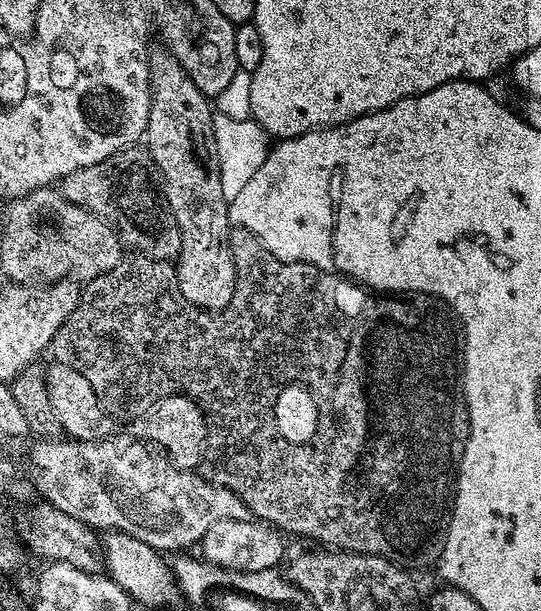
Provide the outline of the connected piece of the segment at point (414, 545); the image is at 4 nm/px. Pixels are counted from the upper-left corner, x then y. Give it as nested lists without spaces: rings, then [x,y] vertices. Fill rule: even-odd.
[[[243,228],[233,229],[230,234],[230,241],[232,243],[232,253],[236,259],[236,283],[234,284],[234,296],[230,296],[230,304],[227,308],[219,312],[209,312],[200,310],[196,306],[191,306],[186,300],[186,296],[182,296],[177,271],[169,268],[165,262],[157,262],[143,256],[137,257],[137,262],[124,260],[110,272],[91,279],[81,289],[80,299],[74,308],[74,312],[70,312],[70,316],[60,325],[52,341],[50,354],[56,357],[53,359],[61,366],[74,368],[74,372],[82,372],[82,376],[86,376],[86,380],[90,380],[90,388],[94,388],[94,392],[100,397],[100,405],[104,407],[109,415],[125,414],[128,418],[136,418],[139,414],[146,413],[147,410],[149,412],[155,411],[162,399],[169,398],[175,394],[184,394],[186,397],[194,399],[200,405],[200,410],[204,417],[208,419],[206,461],[202,466],[204,478],[207,482],[213,482],[214,485],[221,486],[237,494],[244,501],[249,513],[255,519],[286,534],[287,532],[290,534],[301,534],[304,538],[313,538],[316,542],[325,542],[328,545],[325,547],[335,548],[340,552],[373,554],[379,558],[387,558],[395,566],[403,566],[409,572],[417,572],[416,570],[422,569],[423,566],[435,567],[439,563],[440,557],[444,555],[444,545],[448,539],[448,525],[452,522],[452,503],[456,501],[456,481],[452,478],[452,466],[457,469],[460,468],[460,461],[463,456],[460,452],[460,446],[464,447],[464,406],[460,406],[460,398],[456,398],[456,358],[460,358],[460,334],[456,334],[456,330],[452,330],[452,322],[448,322],[448,318],[452,314],[451,306],[446,302],[441,302],[439,298],[433,295],[419,292],[400,292],[395,296],[385,296],[383,293],[373,292],[363,285],[357,284],[353,279],[344,277],[343,274],[337,274],[330,270],[320,270],[318,267],[311,266],[305,262],[284,262],[280,258],[274,257],[249,230]],[[297,384],[304,386],[315,396],[316,404],[320,408],[320,421],[316,423],[316,434],[313,436],[312,441],[307,444],[287,442],[276,427],[276,401],[278,396],[287,386],[295,386]]]

